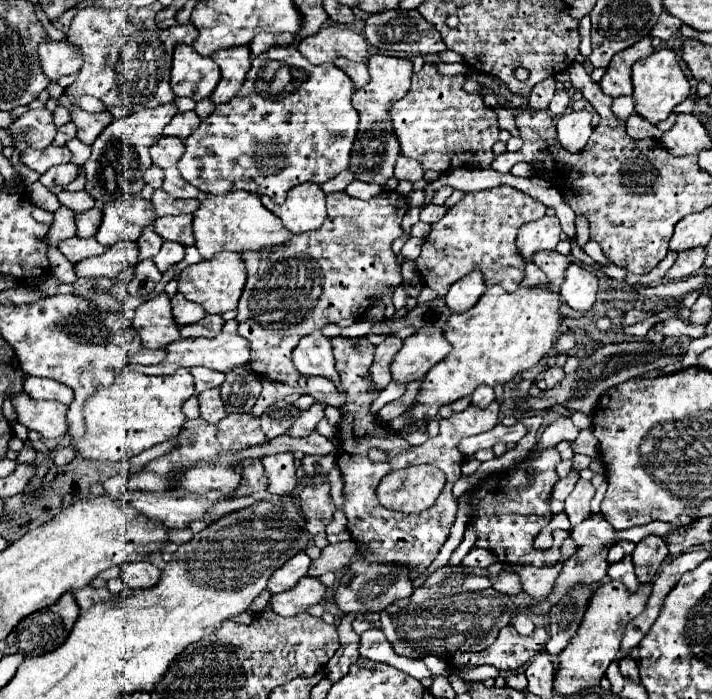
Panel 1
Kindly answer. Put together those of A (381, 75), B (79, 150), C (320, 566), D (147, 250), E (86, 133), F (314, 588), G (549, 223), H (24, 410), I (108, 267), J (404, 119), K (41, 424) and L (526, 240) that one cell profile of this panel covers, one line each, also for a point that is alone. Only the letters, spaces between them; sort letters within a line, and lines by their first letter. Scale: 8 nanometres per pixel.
A
B
C
D
E
F
G L
H K
I
J

